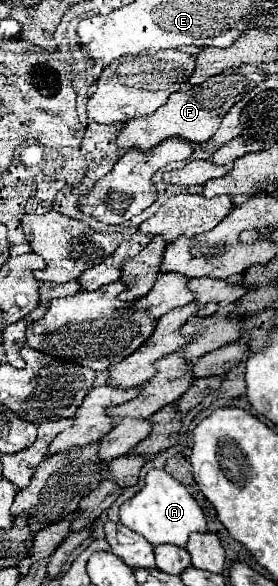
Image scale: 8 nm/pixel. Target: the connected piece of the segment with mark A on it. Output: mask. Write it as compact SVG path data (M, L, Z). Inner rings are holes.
M149 469L143 487L119 507L119 521L135 533L143 535L153 545L173 543L185 547L193 531L207 531L205 515L199 503L185 489L185 485L175 481L165 469Z

